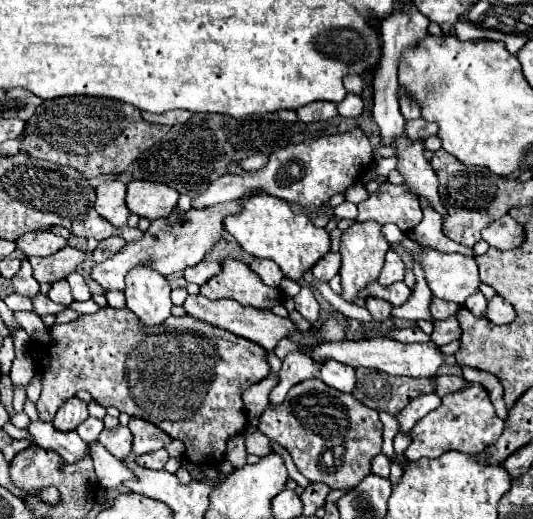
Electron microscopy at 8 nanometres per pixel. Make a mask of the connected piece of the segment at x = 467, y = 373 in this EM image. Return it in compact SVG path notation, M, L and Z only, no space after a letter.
M458 364L458 366L460 366L460 370L462 370L462 376L464 376L466 382L476 382L476 384L480 384L480 386L488 392L490 402L492 402L496 414L498 414L502 420L506 420L508 410L506 410L504 400L502 400L502 386L500 386L498 378L492 376L492 374L488 374L488 372L482 372L482 370L472 370L472 368L462 366L462 364Z

